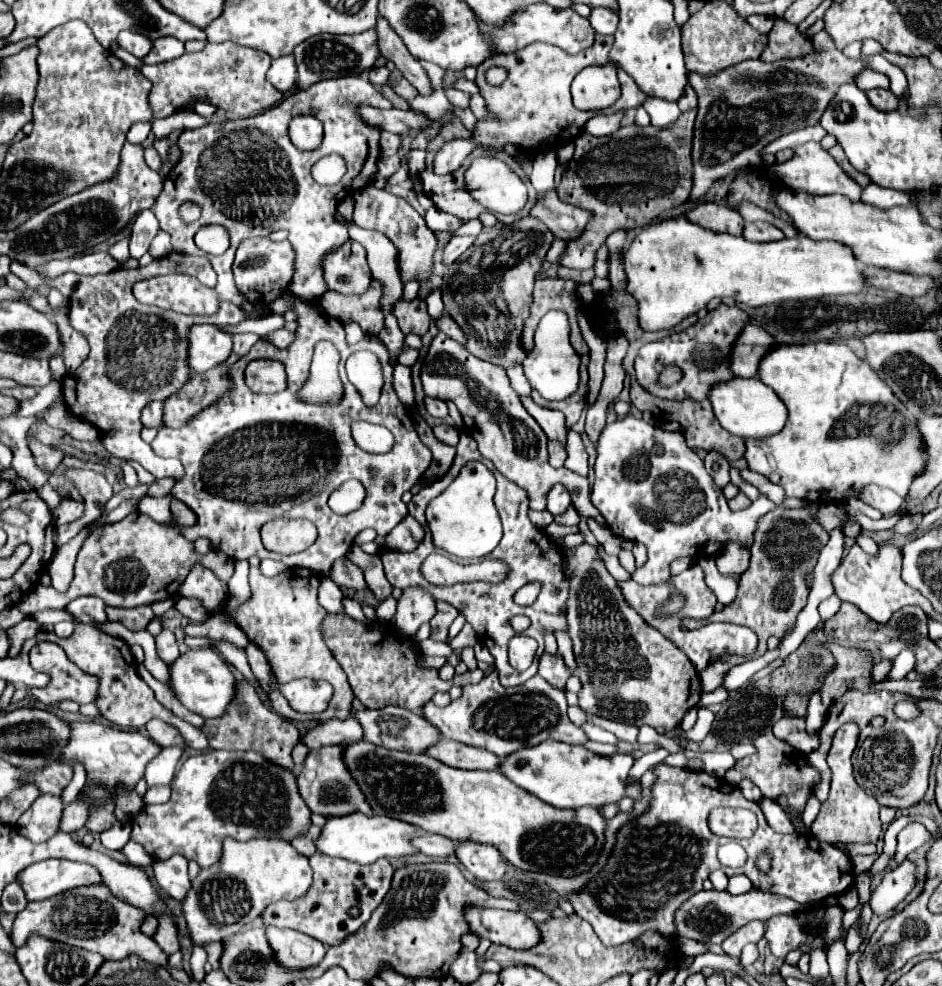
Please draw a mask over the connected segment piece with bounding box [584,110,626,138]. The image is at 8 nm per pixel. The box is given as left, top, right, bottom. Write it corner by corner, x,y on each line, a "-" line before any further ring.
624,110
618,112
618,114
610,114
610,116
604,116
604,114
598,114
594,118
590,118
586,124
584,124
584,130
590,134
590,136
610,136
614,134
618,128
620,128
620,120
624,118

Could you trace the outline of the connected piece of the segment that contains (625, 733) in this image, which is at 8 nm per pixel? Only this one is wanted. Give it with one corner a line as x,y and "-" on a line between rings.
590,716
590,720
596,726
616,734
624,742
636,742
636,738
638,738
638,728
636,726
626,726
626,724
620,724
620,722
614,722
614,720
606,720
606,718
600,718
600,716

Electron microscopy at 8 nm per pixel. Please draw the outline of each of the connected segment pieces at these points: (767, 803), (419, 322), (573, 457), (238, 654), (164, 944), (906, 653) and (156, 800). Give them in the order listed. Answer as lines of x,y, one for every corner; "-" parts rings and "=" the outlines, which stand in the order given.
762,798
758,804
760,804
760,808
762,808
762,812
764,812
766,820
768,820
768,824
774,828
774,832
782,832
782,834
794,832
794,826
790,824
788,816
782,812
782,808
776,802
772,802
770,798
=
414,300
414,302
398,302
394,308
394,314
398,318
400,330
404,334
426,334
428,326
430,326
430,316
426,312
426,304
422,300
=
574,430
568,432
566,452
568,452
566,468
570,468
570,470
586,476
588,474
588,454
586,454
586,448
584,448
584,442
582,442
580,434
574,432
=
218,644
218,650
224,654
224,658
238,670
238,672
242,672
246,678
248,678
248,682
252,682
256,688
260,688
260,682
254,678
254,674
252,674
252,670
248,668
248,662
246,662
246,656
244,656
244,648
238,648
236,644
232,644
232,646
224,646
224,644
=
156,914
156,918
158,918
160,926
158,926
158,930
156,930
154,938
158,940
160,948
164,948
164,950
166,950
166,954
170,956
172,952
180,950
178,932
176,932
176,928
174,928
174,922
172,922
172,918
170,918
170,916
162,916
162,914
=
902,650
894,662
892,662
892,670
890,670
890,680
900,680
904,678
916,664
916,656
910,650
=
152,786
144,794
146,804
164,804
170,798
170,786

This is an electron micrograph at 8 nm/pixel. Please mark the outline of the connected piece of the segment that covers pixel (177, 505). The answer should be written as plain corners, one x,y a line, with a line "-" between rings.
172,500
172,514
174,514
176,522
182,526
192,526
196,522
196,514
180,500

